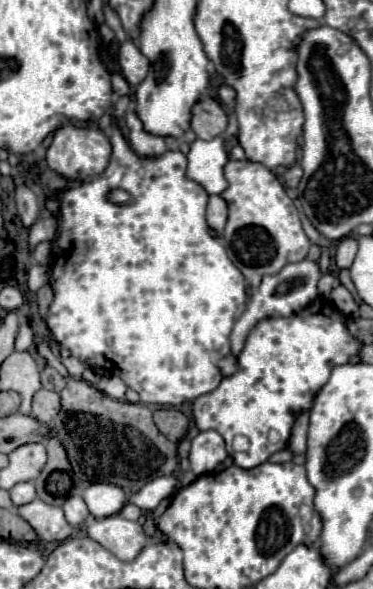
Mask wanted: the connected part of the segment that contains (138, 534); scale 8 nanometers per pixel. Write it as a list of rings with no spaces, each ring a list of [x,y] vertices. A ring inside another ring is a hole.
[[[90,514],[84,520],[84,532],[88,538],[100,542],[100,546],[126,562],[134,560],[148,542],[144,528],[138,522],[122,518],[120,514],[108,518],[96,518]]]

